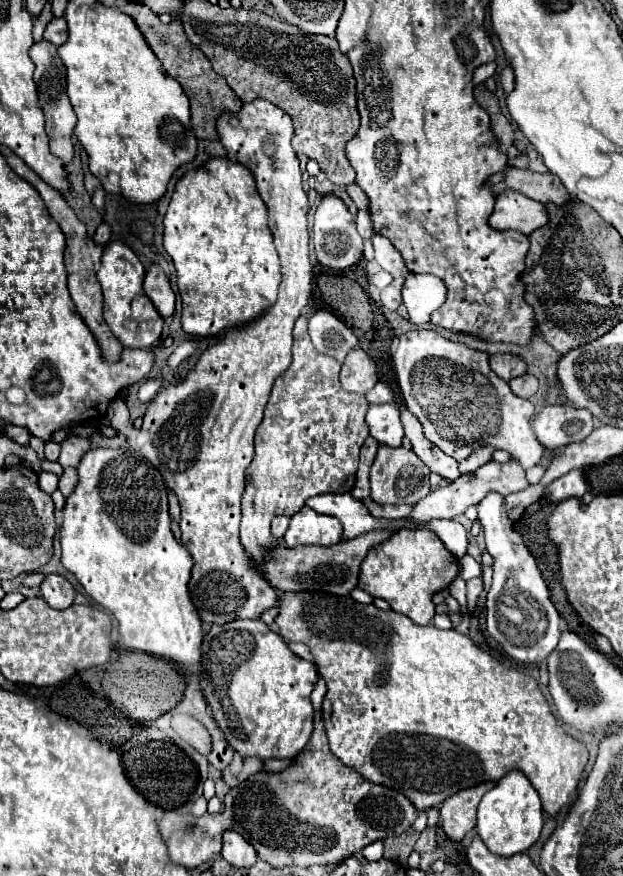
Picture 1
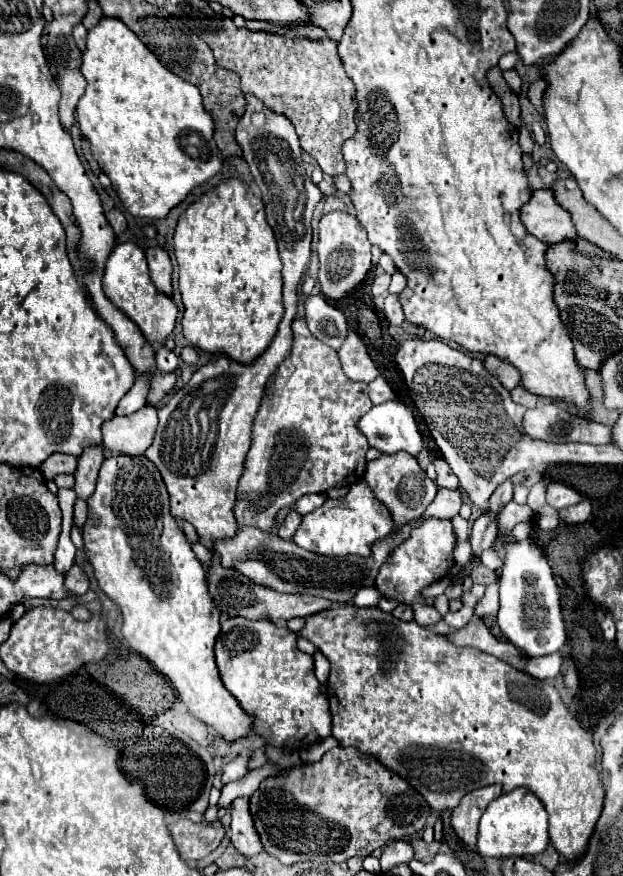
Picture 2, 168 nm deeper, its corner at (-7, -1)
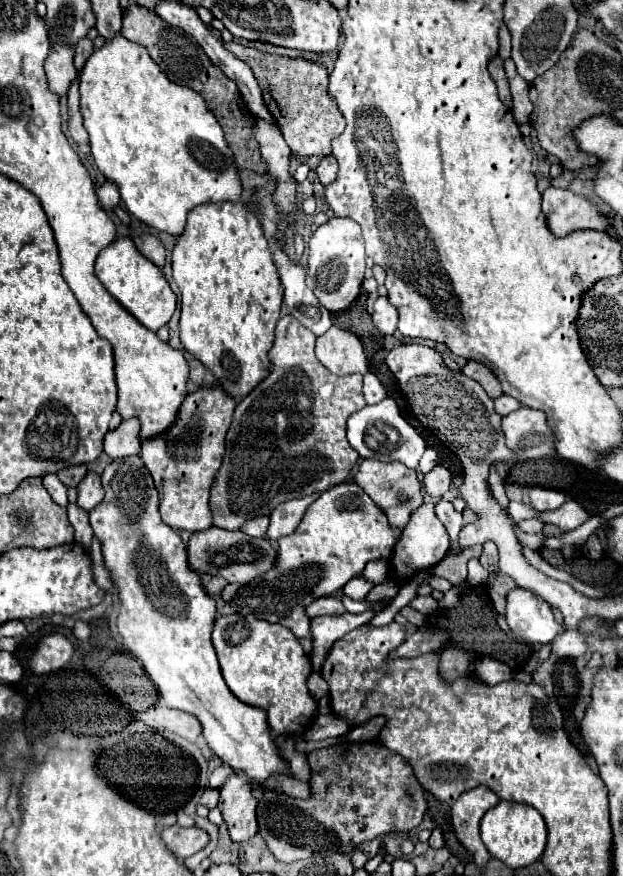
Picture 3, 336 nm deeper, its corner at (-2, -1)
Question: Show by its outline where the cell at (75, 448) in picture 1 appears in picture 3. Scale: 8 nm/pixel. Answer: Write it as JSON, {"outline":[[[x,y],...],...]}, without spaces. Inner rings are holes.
{"outline":[[[89,472],[87,478],[83,478],[83,482],[77,486],[77,492],[79,492],[77,504],[87,512],[91,512],[105,496],[105,490],[101,486],[101,478],[95,472]]]}

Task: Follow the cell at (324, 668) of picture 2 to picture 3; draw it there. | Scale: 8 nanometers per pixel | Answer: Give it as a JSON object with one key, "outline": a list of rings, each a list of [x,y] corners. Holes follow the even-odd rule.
{"outline":[[[355,482],[337,484],[337,486],[321,492],[321,496],[313,504],[309,504],[301,524],[297,526],[297,530],[293,534],[277,540],[277,562],[275,562],[277,570],[267,570],[265,574],[259,576],[259,580],[251,580],[247,584],[231,582],[221,590],[221,598],[229,606],[233,606],[239,614],[251,614],[259,620],[287,626],[297,638],[311,638],[311,630],[309,630],[311,620],[305,614],[305,608],[313,600],[331,596],[333,592],[341,590],[351,578],[361,576],[367,562],[381,560],[381,558],[389,560],[393,554],[393,548],[399,540],[399,534],[401,534],[401,530],[397,530],[389,524],[383,510]],[[303,566],[315,566],[319,570],[299,570]]]}

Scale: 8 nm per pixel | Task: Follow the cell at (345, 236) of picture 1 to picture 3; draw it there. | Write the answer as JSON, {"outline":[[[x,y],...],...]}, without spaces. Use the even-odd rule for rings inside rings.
{"outline":[[[331,218],[319,226],[309,240],[309,264],[307,264],[307,286],[315,292],[319,302],[329,312],[345,310],[359,294],[364,280],[366,251],[363,246],[361,228],[349,218]]]}

